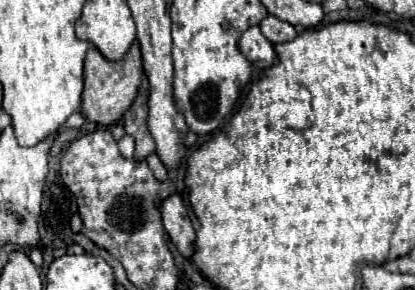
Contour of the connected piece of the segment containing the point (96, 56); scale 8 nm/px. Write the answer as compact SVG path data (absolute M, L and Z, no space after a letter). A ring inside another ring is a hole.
M137 40L131 44L125 58L119 62L109 62L95 46L91 46L85 58L85 90L83 90L83 104L81 104L83 116L103 126L119 122L121 116L127 112L127 108L133 104L141 78L143 78L143 64L141 64L141 50Z

